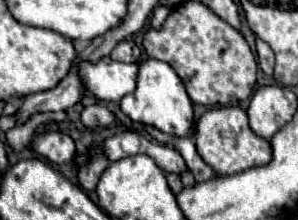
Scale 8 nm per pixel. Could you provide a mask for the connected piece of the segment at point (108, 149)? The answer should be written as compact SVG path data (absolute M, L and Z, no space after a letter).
M111 136L103 142L103 148L105 148L105 156L109 160L121 160L125 158L125 152L121 148L121 136Z

